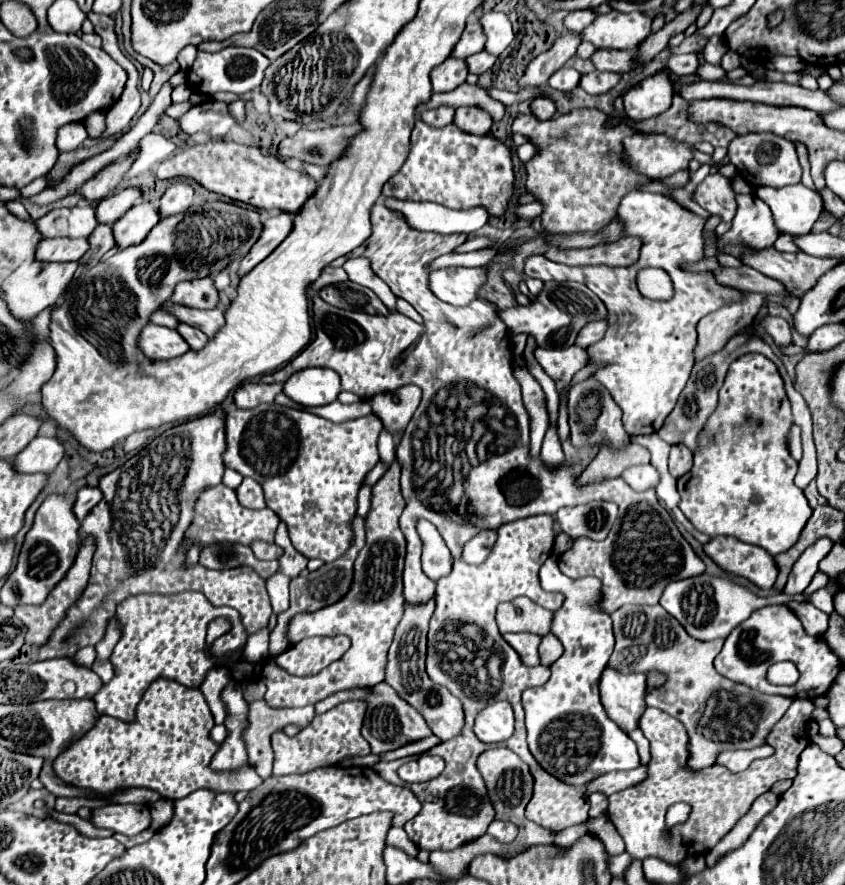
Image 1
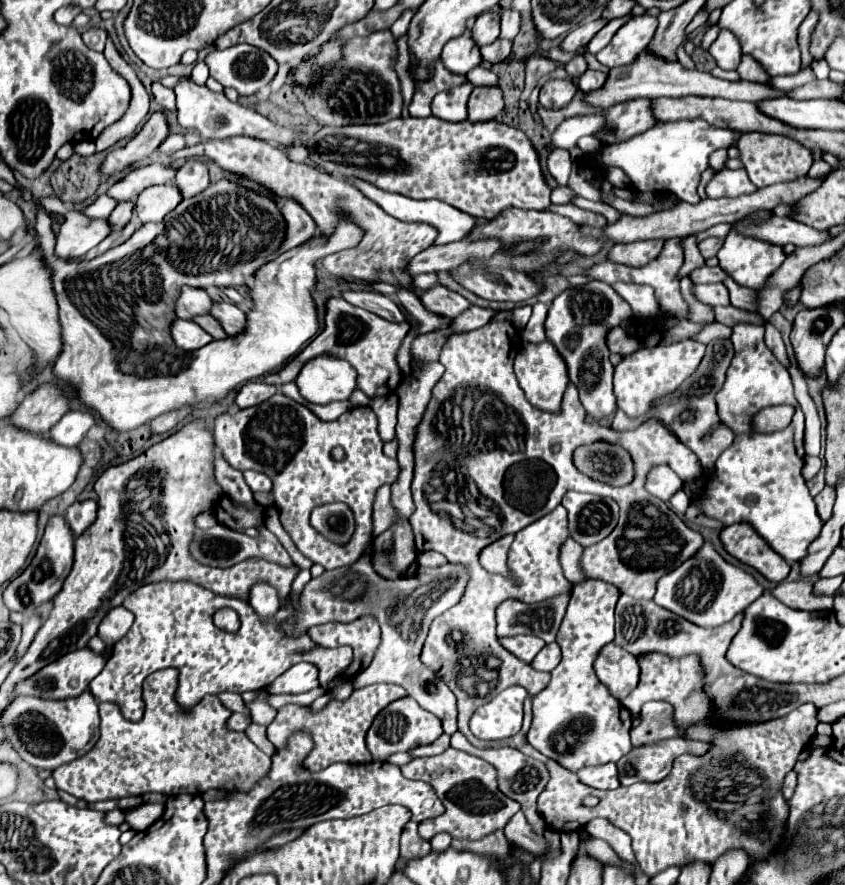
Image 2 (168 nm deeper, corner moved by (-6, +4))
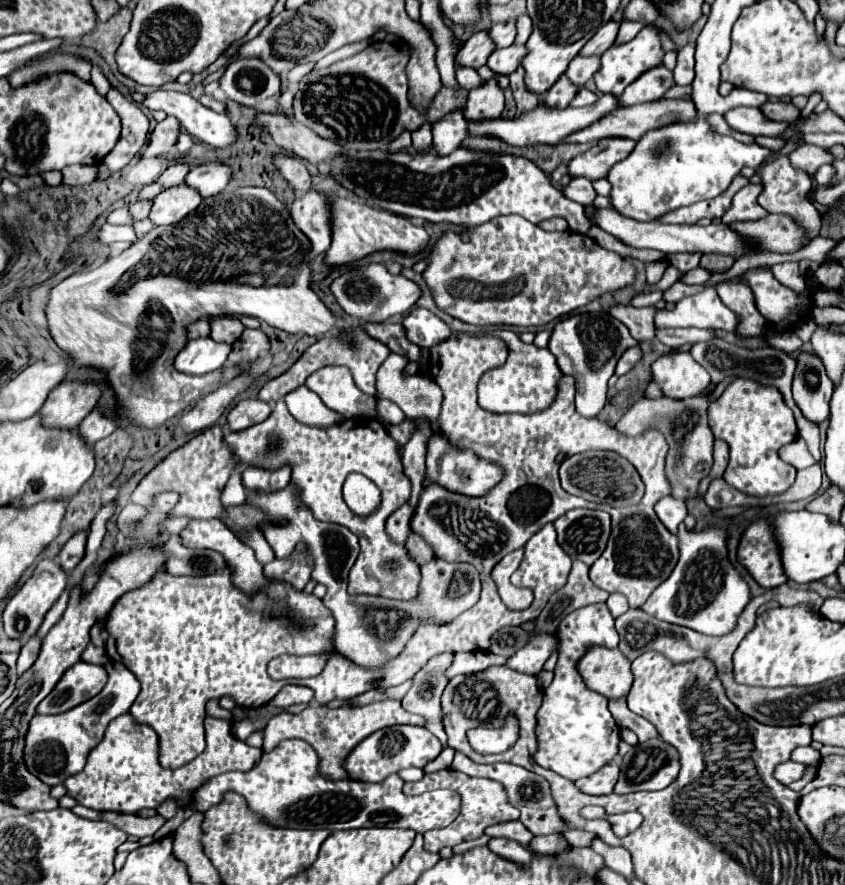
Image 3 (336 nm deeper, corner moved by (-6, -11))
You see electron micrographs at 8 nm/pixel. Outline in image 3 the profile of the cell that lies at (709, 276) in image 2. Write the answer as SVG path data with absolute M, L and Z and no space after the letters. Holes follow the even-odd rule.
M674 283L670 289L666 289L664 293L662 293L662 299L666 301L666 303L678 303L680 299L684 299L684 297L688 297L688 295L694 295L694 293L698 293L698 291L702 291L704 287L702 285L684 285L684 283Z

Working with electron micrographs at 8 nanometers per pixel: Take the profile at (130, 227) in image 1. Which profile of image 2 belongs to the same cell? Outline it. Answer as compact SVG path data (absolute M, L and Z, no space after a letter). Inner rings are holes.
M168 184L150 186L138 196L138 200L134 204L134 212L142 224L160 222L160 220L164 220L164 216L168 212L172 212L176 208L176 204L180 200L182 200L182 194L178 192L176 186L168 186Z

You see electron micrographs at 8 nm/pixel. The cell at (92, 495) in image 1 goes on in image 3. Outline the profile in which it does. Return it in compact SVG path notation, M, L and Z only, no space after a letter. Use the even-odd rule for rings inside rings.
M80 531L76 533L64 547L62 551L58 553L56 561L58 565L64 569L64 571L72 571L84 557L84 547L86 547L86 533Z

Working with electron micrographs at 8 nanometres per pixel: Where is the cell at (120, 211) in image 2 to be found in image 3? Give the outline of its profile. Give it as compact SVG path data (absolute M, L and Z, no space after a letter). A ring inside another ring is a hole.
M136 201L136 203L130 207L130 211L132 211L132 215L134 215L134 221L138 221L138 219L142 219L142 217L148 217L150 207L152 207L152 201Z

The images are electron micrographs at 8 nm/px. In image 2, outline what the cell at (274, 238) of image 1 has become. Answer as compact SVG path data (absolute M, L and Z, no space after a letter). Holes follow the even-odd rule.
M280 198L276 202L286 220L286 240L282 242L282 248L278 250L278 254L282 254L282 252L310 240L316 234L316 224L298 202L288 200L288 198Z

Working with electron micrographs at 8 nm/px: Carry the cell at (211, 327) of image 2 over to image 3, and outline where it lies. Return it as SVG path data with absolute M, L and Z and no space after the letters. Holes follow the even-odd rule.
M214 317L210 325L210 337L218 343L234 343L234 339L238 339L238 335L242 335L242 331L246 329L238 317Z

